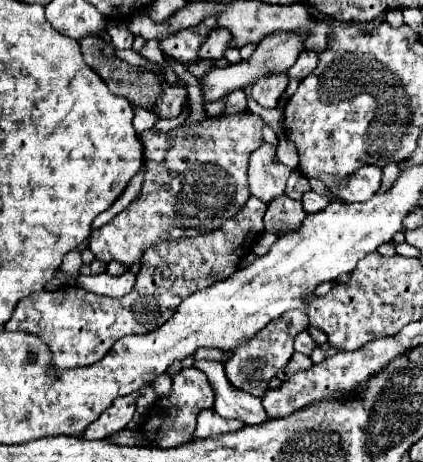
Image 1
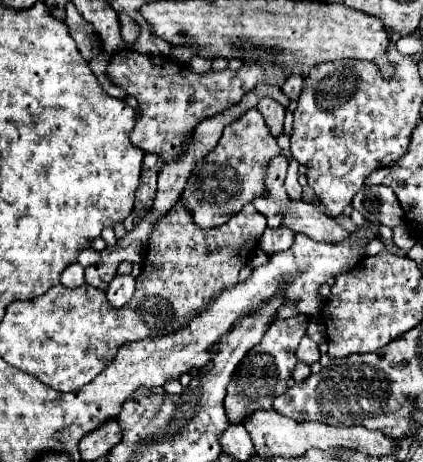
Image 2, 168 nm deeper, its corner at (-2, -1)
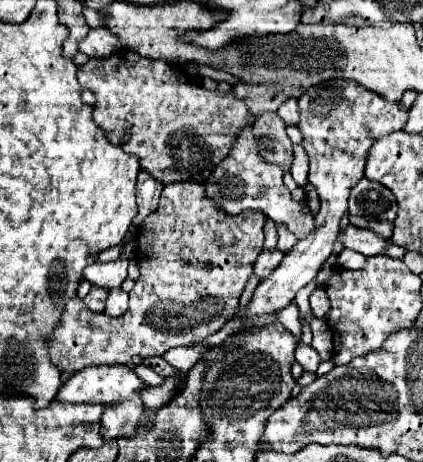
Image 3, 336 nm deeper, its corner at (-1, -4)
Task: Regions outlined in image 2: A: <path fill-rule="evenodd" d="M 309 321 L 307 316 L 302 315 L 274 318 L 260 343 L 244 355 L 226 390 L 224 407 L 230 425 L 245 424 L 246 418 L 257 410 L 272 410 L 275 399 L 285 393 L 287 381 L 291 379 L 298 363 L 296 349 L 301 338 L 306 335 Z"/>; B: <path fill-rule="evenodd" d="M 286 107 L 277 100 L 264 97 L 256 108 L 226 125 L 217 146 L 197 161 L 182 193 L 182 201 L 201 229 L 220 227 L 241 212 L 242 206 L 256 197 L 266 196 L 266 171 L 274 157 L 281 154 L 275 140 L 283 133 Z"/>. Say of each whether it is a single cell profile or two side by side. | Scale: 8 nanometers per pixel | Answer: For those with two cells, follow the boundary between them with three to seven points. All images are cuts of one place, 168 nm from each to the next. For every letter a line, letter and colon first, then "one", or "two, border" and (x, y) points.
A: one
B: two, border (257, 108), (264, 120), (265, 126), (275, 137)

